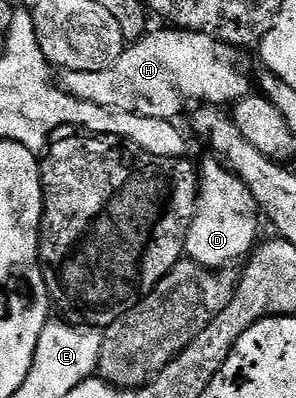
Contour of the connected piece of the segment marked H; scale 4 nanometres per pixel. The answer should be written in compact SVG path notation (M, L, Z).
M164 28L158 33L146 32L103 71L62 72L59 77L61 88L87 103L99 103L99 107L164 121L177 119L185 109L185 101L225 107L250 96L249 81L237 70L233 62L234 50L230 46L206 33Z

